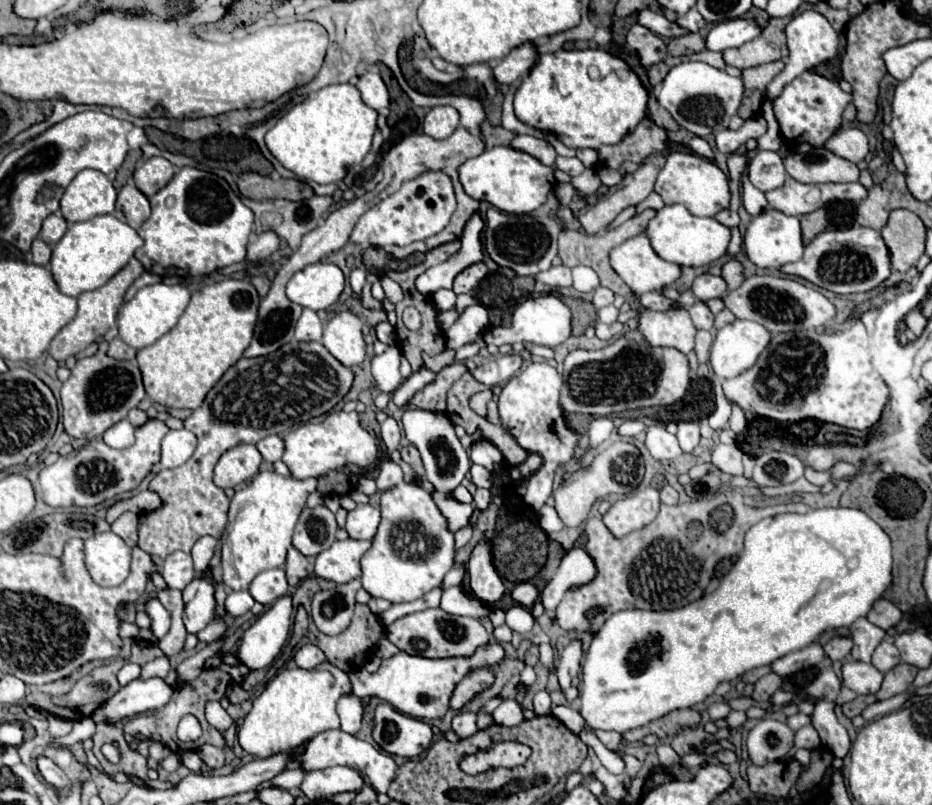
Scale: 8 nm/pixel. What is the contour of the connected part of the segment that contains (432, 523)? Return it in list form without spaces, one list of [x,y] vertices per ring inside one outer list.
[[[398,484],[382,492],[380,512],[382,512],[382,522],[378,526],[376,536],[372,538],[372,548],[364,554],[362,560],[362,578],[360,578],[362,588],[374,598],[384,598],[394,604],[418,600],[432,588],[440,588],[442,578],[446,576],[446,572],[452,568],[454,562],[454,534],[448,532],[444,524],[444,516],[436,512],[436,504],[432,502],[432,496],[420,486]]]

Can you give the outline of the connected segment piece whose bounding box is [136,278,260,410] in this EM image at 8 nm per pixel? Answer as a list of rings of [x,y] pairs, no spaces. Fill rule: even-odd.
[[[226,278],[196,290],[178,324],[152,346],[138,350],[136,358],[148,396],[168,408],[200,408],[220,376],[248,348],[258,320],[258,306],[260,296],[248,280]]]

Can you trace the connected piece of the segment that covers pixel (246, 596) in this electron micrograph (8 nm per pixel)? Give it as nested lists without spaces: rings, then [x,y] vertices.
[[[228,590],[228,598],[226,598],[224,606],[230,616],[242,616],[246,610],[250,610],[254,606],[254,598],[250,592]]]

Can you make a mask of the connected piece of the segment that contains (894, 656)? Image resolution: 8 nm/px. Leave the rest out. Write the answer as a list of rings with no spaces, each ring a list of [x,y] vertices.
[[[890,638],[882,640],[878,644],[878,648],[874,650],[872,654],[872,664],[880,670],[880,672],[890,672],[894,666],[898,666],[902,660],[900,660],[900,652],[898,648],[894,646],[894,642]]]

